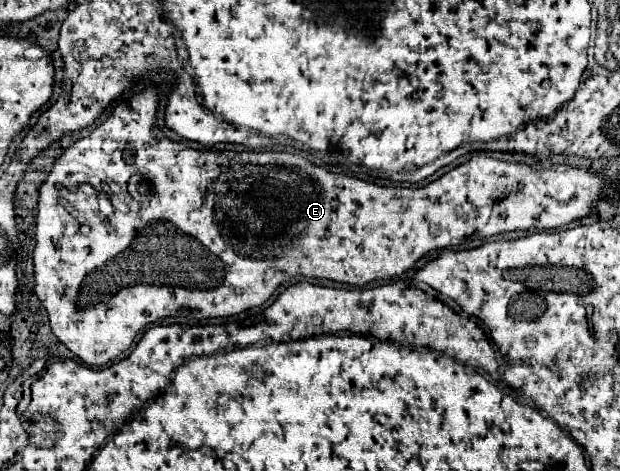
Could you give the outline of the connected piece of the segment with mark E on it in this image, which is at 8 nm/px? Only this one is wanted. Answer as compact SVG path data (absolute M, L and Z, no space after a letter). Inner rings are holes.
M146 87L140 95L136 95L136 97L132 97L132 99L128 101L128 109L124 109L124 113L112 113L112 117L106 119L106 121L104 121L98 129L94 129L88 137L76 141L70 149L66 149L66 151L62 153L62 157L56 161L56 165L54 165L52 173L48 175L48 179L44 181L44 185L40 187L38 225L36 225L36 249L34 249L34 277L36 277L36 287L34 287L34 291L36 291L38 299L42 301L42 305L46 307L48 315L50 315L50 325L52 325L52 331L54 331L54 335L58 337L58 341L62 341L76 357L80 357L80 359L82 359L86 365L90 365L90 367L102 367L102 365L110 363L112 359L116 359L116 357L118 357L120 353L124 353L126 349L130 349L130 345L134 343L136 335L138 335L146 325L154 325L156 321L162 321L162 319L166 319L166 317L192 317L192 319L230 317L230 315L248 311L248 309L252 309L252 307L264 305L264 303L270 299L270 295L272 295L286 279L292 279L292 277L298 277L298 275L302 275L302 277L306 279L330 279L330 281L336 281L336 283L348 283L348 285L358 285L358 287L362 287L362 285L366 285L366 283L370 283L370 281L376 281L376 279L398 277L398 275L406 273L406 271L408 271L422 255L426 255L428 251L446 249L446 247L458 245L460 241L464 241L464 239L468 239L468 237L480 237L480 239L484 239L484 237L492 237L492 235L500 235L500 233L508 233L508 231L528 231L528 229L556 229L556 227L564 227L564 225L568 225L568 223L572 223L572 221L576 221L576 219L586 217L586 215L592 211L594 203L600 199L600 193L602 193L602 187L604 187L602 177L596 175L596 173L590 173L590 171L586 171L586 169L574 169L574 167L568 167L568 165L552 165L552 167L548 167L548 169L544 169L544 171L534 171L530 165L506 163L506 161L492 159L492 157L486 157L486 155L476 155L476 157L472 157L468 163L464 163L464 165L448 171L446 175L442 175L440 179L428 183L426 187L380 187L380 185L374 185L374 183L368 183L368 181L360 181L360 179L356 179L356 177L330 173L330 171L326 171L326 169L322 169L322 167L316 167L316 165L312 165L310 161L306 161L304 157L294 155L294 153L270 153L270 151L268 151L268 153L246 153L246 151L236 153L236 151L196 151L196 149L190 149L190 147L184 145L184 143L176 143L176 141L170 141L170 139L162 137L162 133L160 133L158 129L152 129L152 125L156 123L156 107L158 107L158 91L156 91L154 87ZM88 181L100 181L100 191L104 191L102 183L108 183L108 181L114 183L114 185L112 185L112 195L118 195L118 203L114 205L114 213L112 213L110 217L104 217L104 215L98 213L92 205L84 207L86 195L84 195L82 191L78 191L78 187L80 187L82 183L88 183ZM60 207L64 207L64 211L68 211L68 213L62 215L62 213L60 213ZM200 243L202 243L208 251L200 251ZM212 257L222 263L222 267L224 267L222 273L212 273Z

